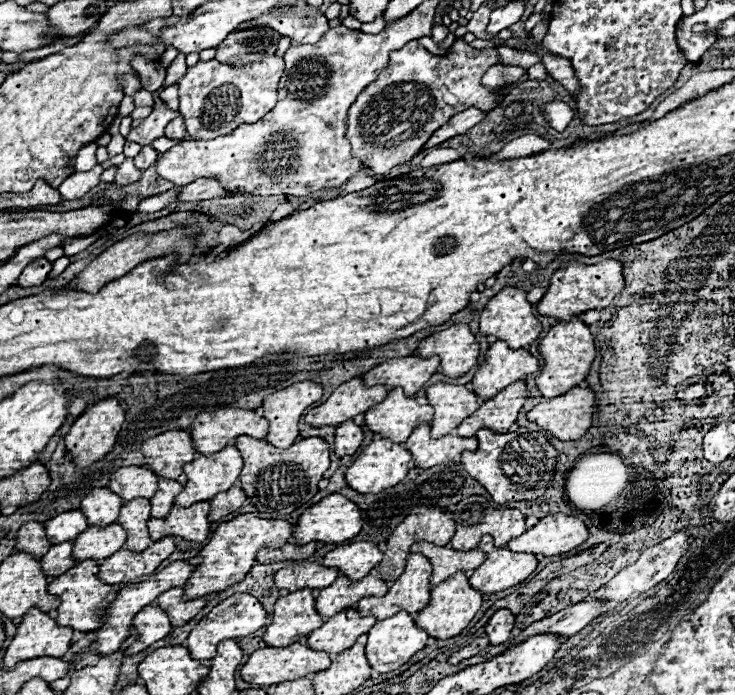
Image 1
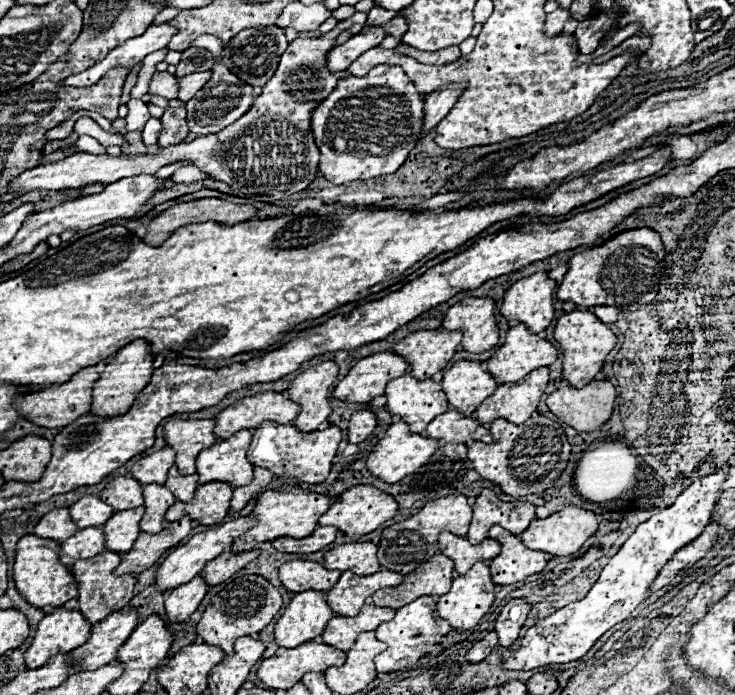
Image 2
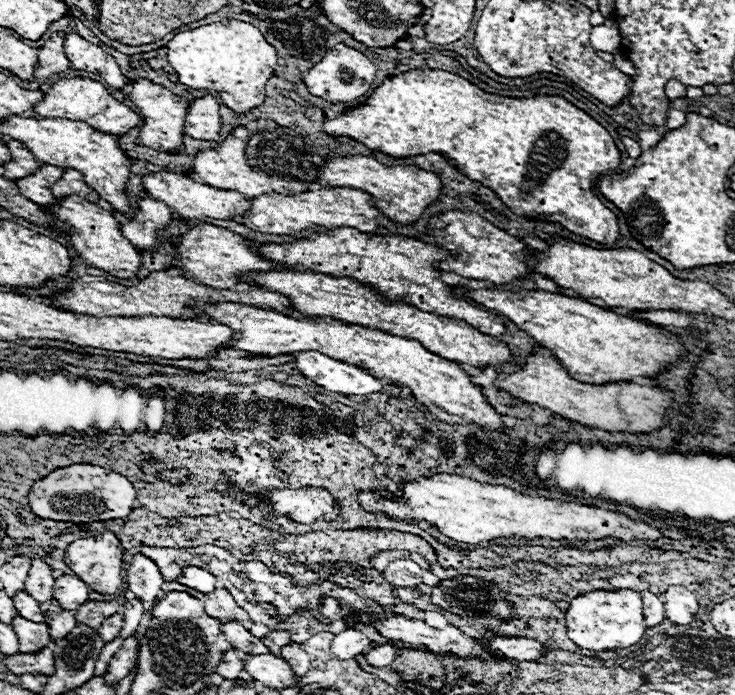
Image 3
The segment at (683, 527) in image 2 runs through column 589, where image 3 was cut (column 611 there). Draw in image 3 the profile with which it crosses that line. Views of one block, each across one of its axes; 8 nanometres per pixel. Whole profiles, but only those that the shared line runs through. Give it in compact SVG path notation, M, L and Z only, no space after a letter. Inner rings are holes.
M594 590L586 596L578 596L572 600L570 610L566 614L568 638L586 650L626 650L644 640L646 624L642 614L642 600L638 592L620 590L620 592L604 592Z

